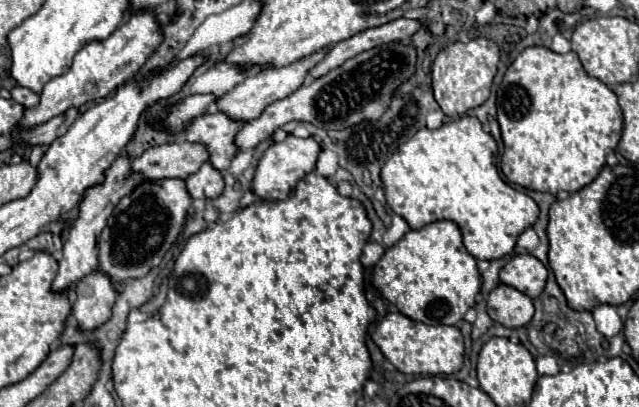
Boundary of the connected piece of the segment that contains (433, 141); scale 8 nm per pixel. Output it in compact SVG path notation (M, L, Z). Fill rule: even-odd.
M471 115L457 117L433 131L427 127L419 129L405 145L401 145L401 149L397 149L397 153L393 153L393 157L389 157L381 169L387 207L395 215L403 217L411 229L421 229L435 219L449 219L457 223L463 233L463 245L475 259L491 261L513 253L519 233L537 221L539 207L529 195L509 187L499 177L493 151L497 151L495 139L485 133L479 119Z

